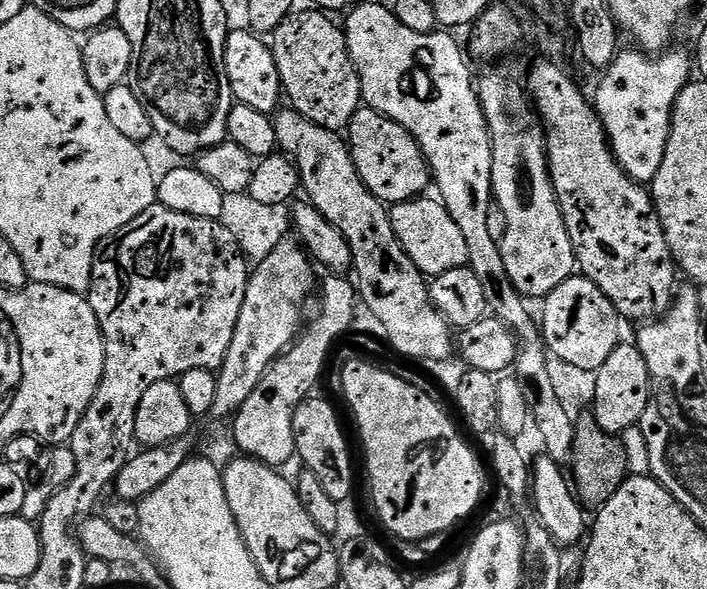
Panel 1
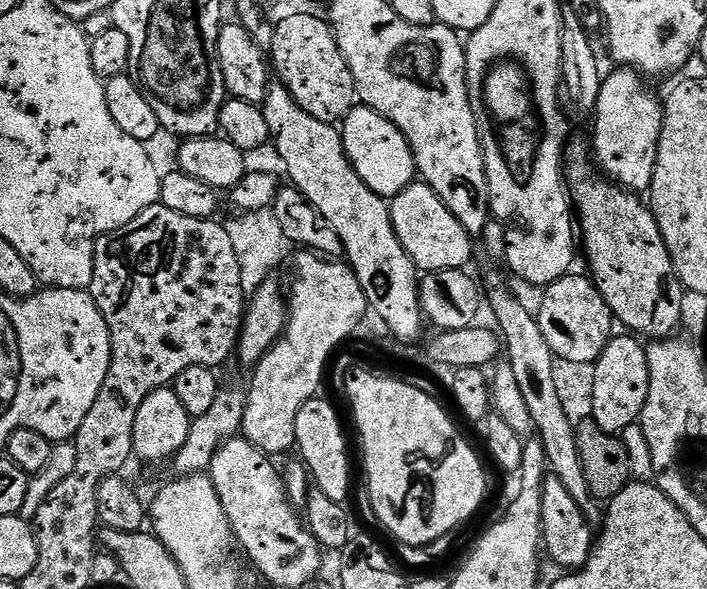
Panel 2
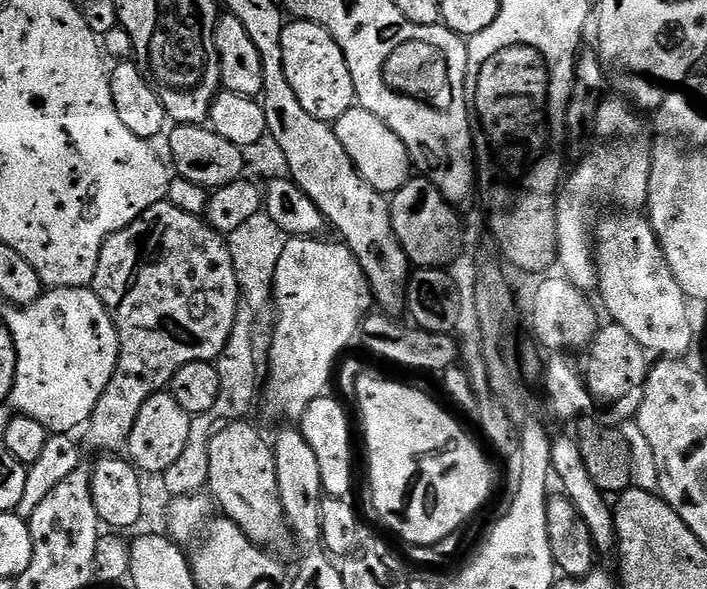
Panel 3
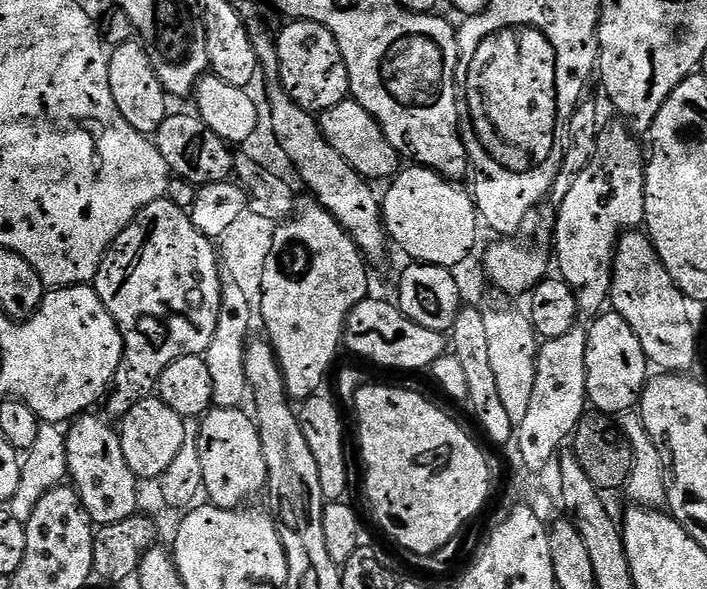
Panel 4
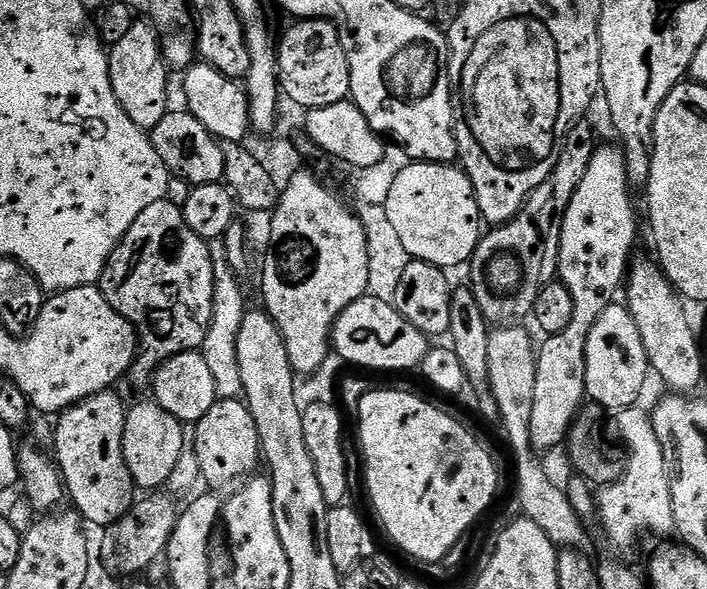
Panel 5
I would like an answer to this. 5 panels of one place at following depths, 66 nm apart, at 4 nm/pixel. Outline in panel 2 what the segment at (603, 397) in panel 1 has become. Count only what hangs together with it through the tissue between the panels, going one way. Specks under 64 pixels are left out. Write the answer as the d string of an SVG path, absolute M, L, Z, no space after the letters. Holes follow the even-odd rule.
M632 334L613 335L606 350L596 359L594 370L594 394L592 421L602 430L613 434L623 434L628 431L631 424L637 423L646 406L646 398L650 390L650 370L648 369L648 353L645 345Z

